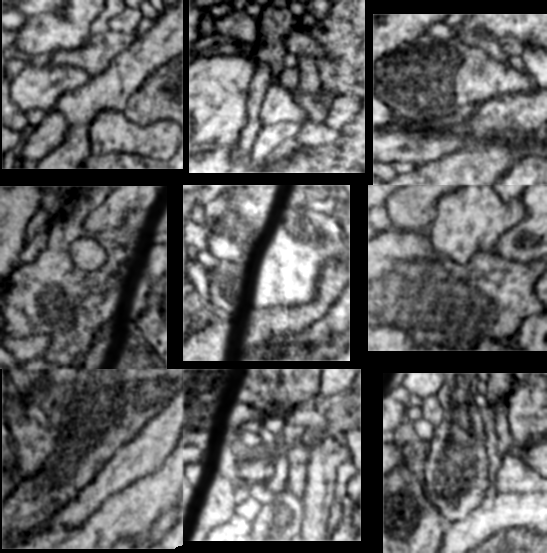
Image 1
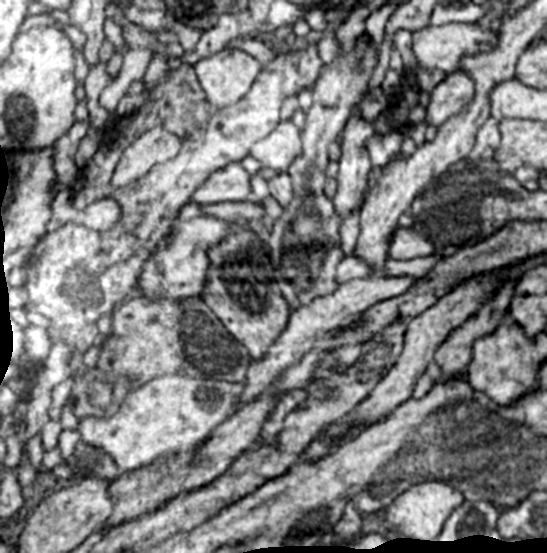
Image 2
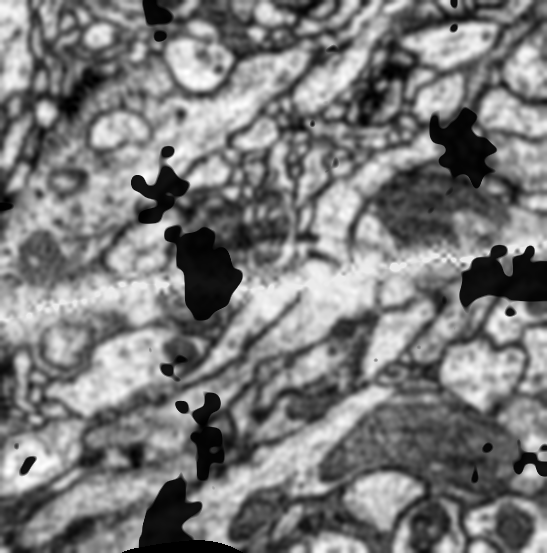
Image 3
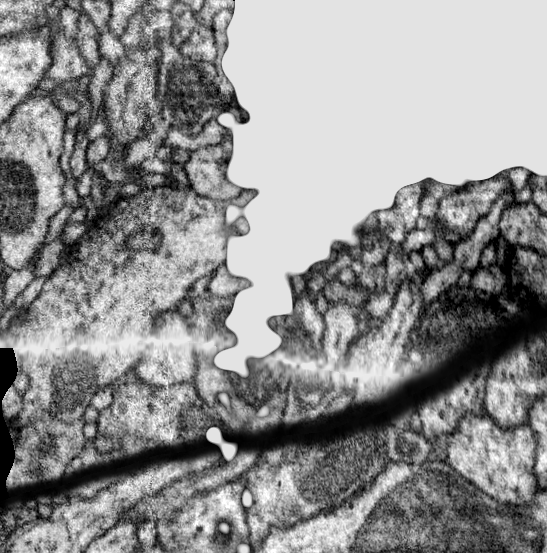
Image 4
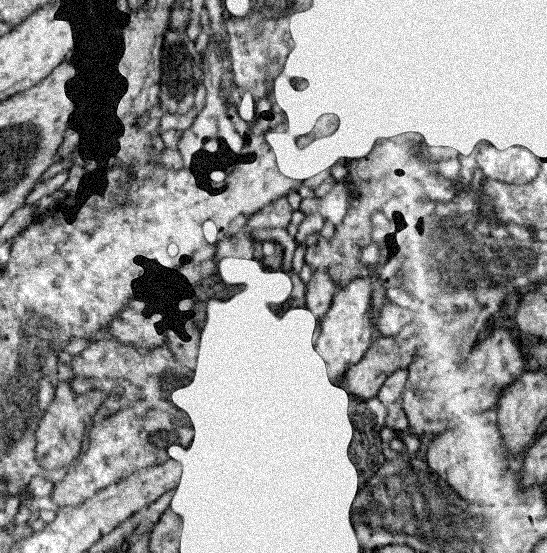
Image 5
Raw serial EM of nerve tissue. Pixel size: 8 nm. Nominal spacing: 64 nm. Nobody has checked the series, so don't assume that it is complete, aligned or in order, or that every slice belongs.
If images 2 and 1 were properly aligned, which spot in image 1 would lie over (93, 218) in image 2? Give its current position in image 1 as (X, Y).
(72, 257)

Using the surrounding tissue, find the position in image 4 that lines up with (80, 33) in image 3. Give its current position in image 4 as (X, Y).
(110, 153)

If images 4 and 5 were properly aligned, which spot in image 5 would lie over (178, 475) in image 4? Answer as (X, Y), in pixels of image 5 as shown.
(171, 477)

